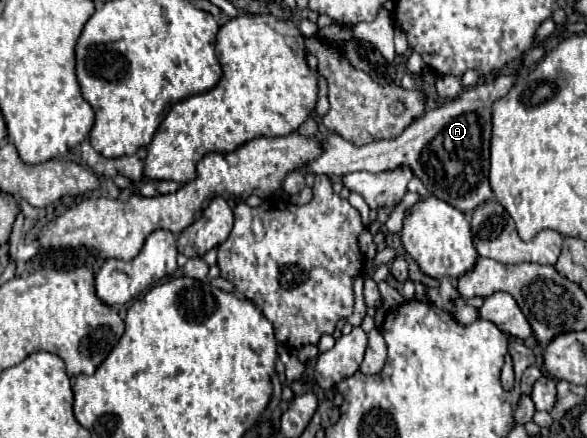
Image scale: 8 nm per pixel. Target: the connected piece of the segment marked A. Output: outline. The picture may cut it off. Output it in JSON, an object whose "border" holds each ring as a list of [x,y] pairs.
{"border":[[[517,72],[497,74],[465,88],[461,96],[451,102],[437,106],[435,110],[425,112],[413,124],[409,124],[397,138],[373,140],[363,146],[355,146],[339,134],[327,134],[321,138],[321,154],[305,166],[297,168],[305,174],[327,174],[343,176],[351,172],[387,172],[407,166],[415,178],[419,178],[427,192],[439,200],[455,206],[463,214],[473,212],[477,206],[493,198],[487,170],[489,170],[489,140],[491,140],[491,106],[495,100],[503,98],[515,84]]]}

